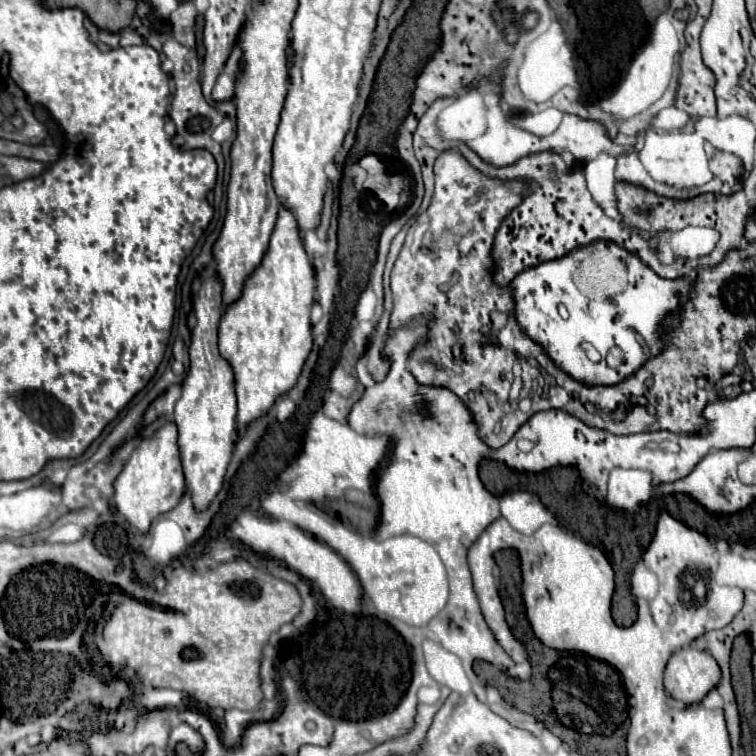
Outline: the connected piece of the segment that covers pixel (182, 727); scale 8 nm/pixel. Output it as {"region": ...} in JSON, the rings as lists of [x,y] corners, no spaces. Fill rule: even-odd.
{"region":[[[179,724],[173,732],[171,732],[171,740],[169,740],[169,750],[175,746],[175,742],[179,742],[179,740],[183,740],[183,742],[187,742],[193,750],[201,750],[203,748],[203,738],[195,732],[195,730],[191,730],[187,724]]]}

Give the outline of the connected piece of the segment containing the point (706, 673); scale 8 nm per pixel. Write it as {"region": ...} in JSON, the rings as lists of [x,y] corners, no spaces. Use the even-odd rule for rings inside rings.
{"region":[[[683,646],[669,658],[665,666],[665,690],[671,698],[681,702],[701,702],[721,680],[717,660],[703,650]]]}

